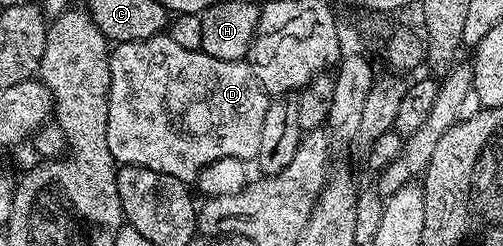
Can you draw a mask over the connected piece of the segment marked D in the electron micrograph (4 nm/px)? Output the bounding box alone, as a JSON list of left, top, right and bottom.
[106,34,270,182]

